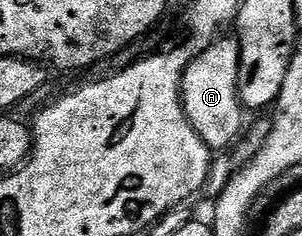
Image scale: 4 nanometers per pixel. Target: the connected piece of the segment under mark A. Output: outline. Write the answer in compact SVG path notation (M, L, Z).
M218 37L210 43L205 51L199 51L187 65L185 76L181 79L181 106L185 109L185 115L189 119L190 125L199 133L199 137L211 149L225 149L229 142L241 131L241 114L243 108L241 98L237 96L237 86L239 85L239 45L236 38Z

